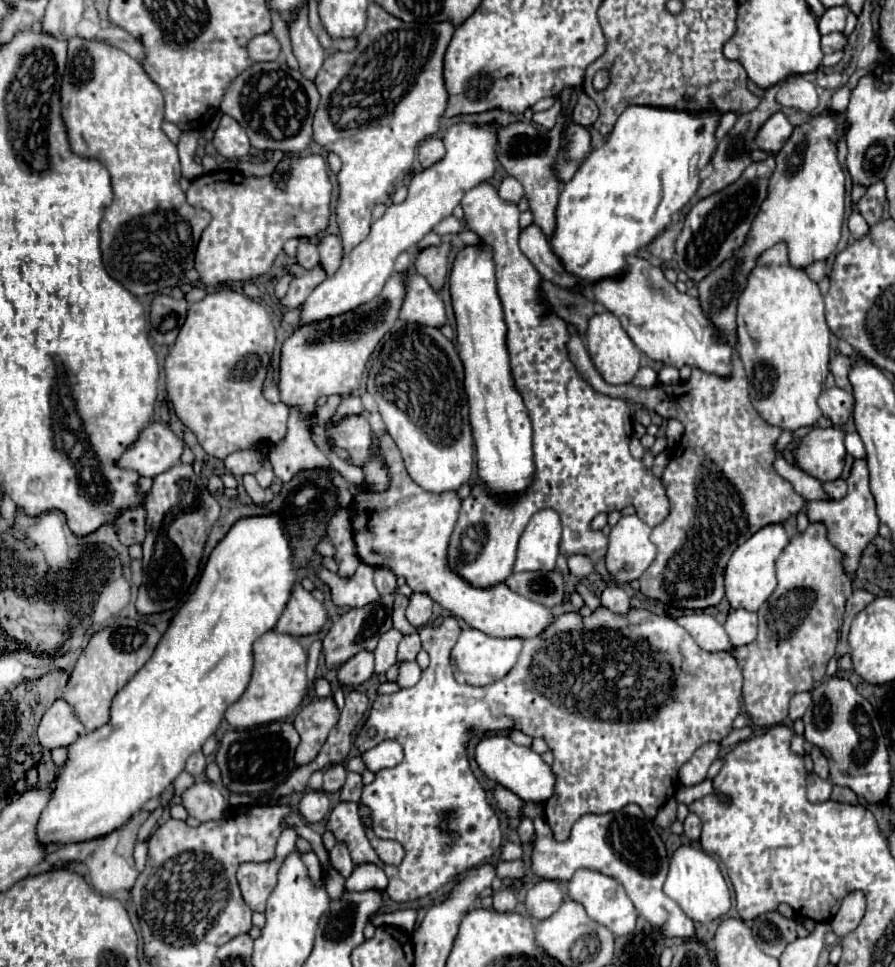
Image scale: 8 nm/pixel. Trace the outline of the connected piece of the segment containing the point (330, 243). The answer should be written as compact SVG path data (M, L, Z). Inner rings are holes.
M326 235L324 239L320 239L318 253L320 253L320 263L324 265L326 273L328 275L336 273L336 269L340 267L340 261L342 261L342 243L340 243L340 237Z

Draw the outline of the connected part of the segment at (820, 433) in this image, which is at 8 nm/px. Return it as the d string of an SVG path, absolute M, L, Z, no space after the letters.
M814 427L796 449L796 463L818 481L834 481L844 469L846 431L842 427Z

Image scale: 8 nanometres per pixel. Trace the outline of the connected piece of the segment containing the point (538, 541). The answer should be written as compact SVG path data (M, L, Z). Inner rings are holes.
M542 509L534 513L518 541L514 573L552 571L556 567L560 533L562 533L562 527L556 511Z

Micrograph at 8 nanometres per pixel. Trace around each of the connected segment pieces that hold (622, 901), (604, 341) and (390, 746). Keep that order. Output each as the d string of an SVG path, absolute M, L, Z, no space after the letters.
M580 869L568 881L568 895L570 895L570 899L582 903L588 917L592 917L592 921L608 927L614 933L614 937L624 937L624 935L634 933L638 913L636 913L632 901L628 899L624 887L618 881L614 881L612 877L602 875L598 871L590 871L590 869Z
M610 311L594 315L588 321L588 329L586 329L584 337L586 337L586 347L592 357L592 363L596 365L598 373L604 377L606 383L624 385L634 379L634 375L638 373L638 367L640 367L640 349L632 343L628 333L622 329L618 317L614 317Z
M382 741L380 745L376 745L374 749L362 753L362 759L366 763L366 767L372 773L378 773L380 769L386 767L394 767L402 761L402 747L396 741Z

